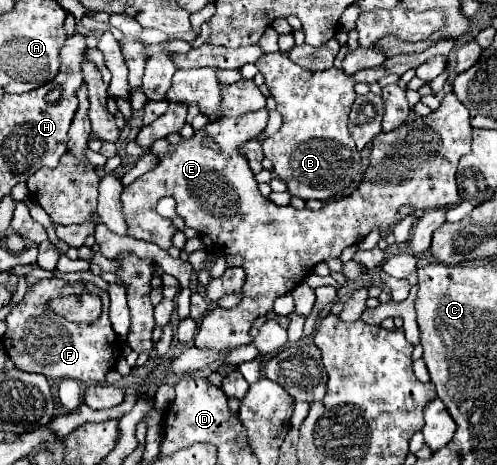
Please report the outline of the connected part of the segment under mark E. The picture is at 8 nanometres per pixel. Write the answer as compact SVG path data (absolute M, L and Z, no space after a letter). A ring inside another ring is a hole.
M446 94L440 108L436 112L432 112L430 116L416 118L414 122L402 124L392 132L378 134L378 138L374 138L374 142L372 142L370 166L368 166L358 190L352 192L352 196L348 196L348 198L326 204L318 212L312 212L308 208L296 210L294 206L276 206L274 202L270 202L268 198L264 198L260 194L254 174L248 166L248 160L238 152L238 148L244 142L248 142L250 138L254 138L256 134L260 134L266 128L266 122L268 122L266 108L258 110L254 114L244 114L242 118L218 118L218 120L210 122L204 130L194 132L194 136L190 140L184 140L178 146L172 146L170 156L162 158L154 170L142 174L138 180L134 180L130 186L126 186L122 192L122 204L124 204L122 210L124 210L126 222L128 222L128 234L132 238L154 242L164 250L168 250L172 246L170 240L176 232L176 226L172 224L172 220L156 214L158 200L164 196L172 196L178 204L176 206L178 216L184 220L184 224L188 228L198 230L198 234L206 246L206 252L210 252L214 256L240 254L244 258L246 279L244 288L242 288L242 292L244 292L242 302L236 308L222 310L222 312L216 312L216 308L214 308L212 312L208 312L202 318L198 332L194 336L194 346L198 346L198 348L230 350L240 344L248 344L252 340L252 336L248 334L252 320L262 314L268 314L278 296L292 292L304 280L308 270L312 272L316 264L320 264L328 258L338 258L346 246L352 246L352 244L360 242L362 238L366 238L372 228L384 230L384 228L392 226L396 222L396 212L402 204L410 204L416 210L430 210L430 208L454 206L460 202L460 194L458 194L458 186L456 186L456 166L458 166L460 156L470 152L472 126L470 126L468 108L462 102L458 102L458 98L454 94ZM206 138L214 140L220 146L220 152L214 152L212 148L208 148L204 144Z

